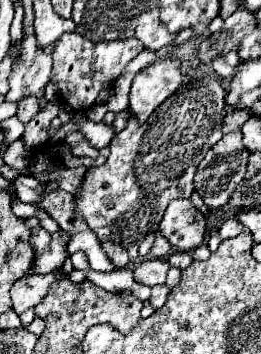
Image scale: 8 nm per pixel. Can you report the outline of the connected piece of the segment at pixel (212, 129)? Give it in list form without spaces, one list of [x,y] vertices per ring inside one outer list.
[[[188,62],[186,66],[186,80],[182,80],[180,88],[166,100],[162,102],[150,118],[140,124],[134,116],[128,120],[126,128],[114,136],[110,142],[110,156],[108,160],[98,166],[98,168],[88,168],[84,186],[74,196],[78,212],[84,216],[88,222],[90,230],[98,236],[98,240],[112,240],[116,244],[124,244],[128,248],[130,260],[134,262],[138,258],[138,244],[144,240],[148,232],[156,232],[158,224],[164,216],[164,210],[174,198],[190,198],[194,192],[194,174],[198,170],[198,164],[202,162],[204,154],[224,136],[222,134],[222,120],[226,116],[226,90],[222,82],[212,74],[198,74],[196,70],[204,70],[200,64],[192,66]]]

